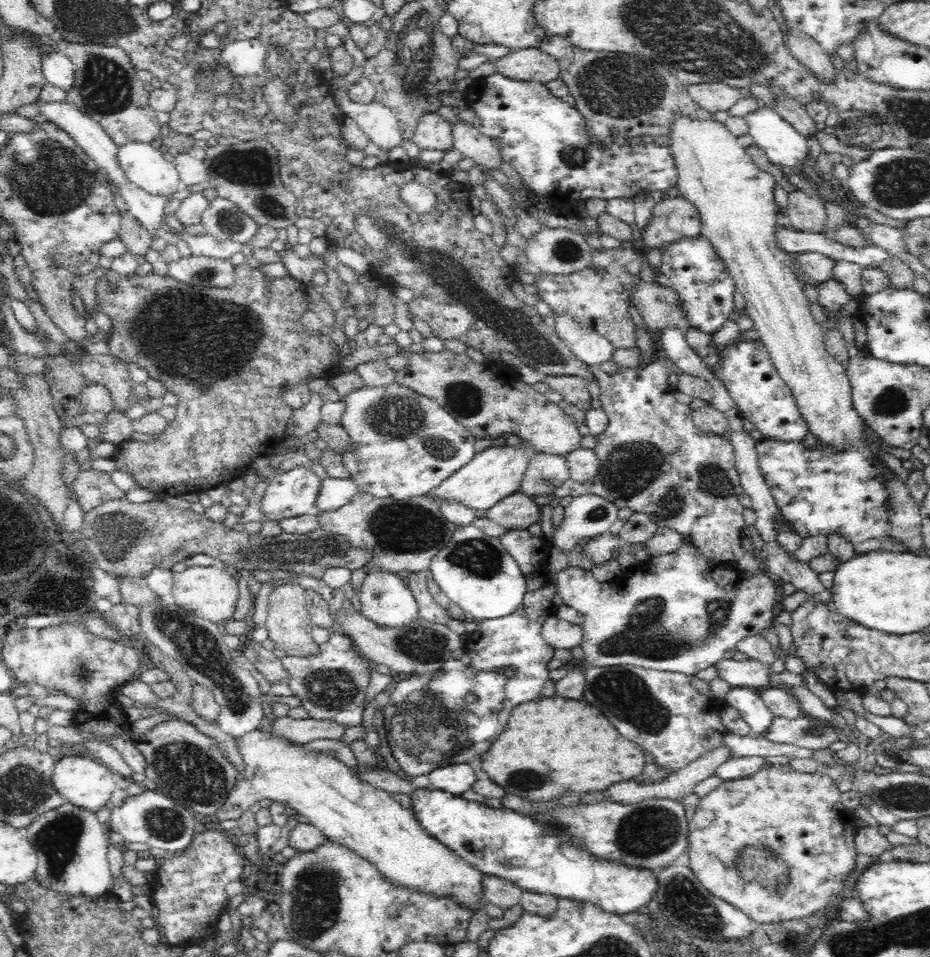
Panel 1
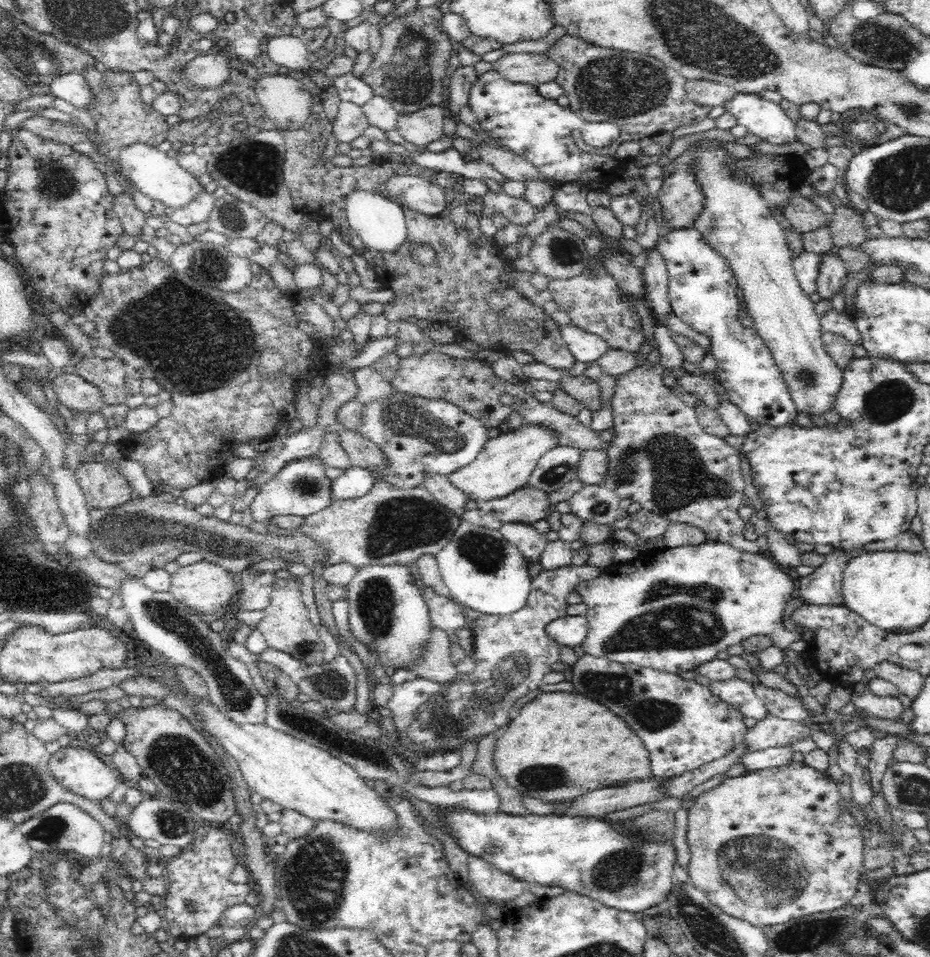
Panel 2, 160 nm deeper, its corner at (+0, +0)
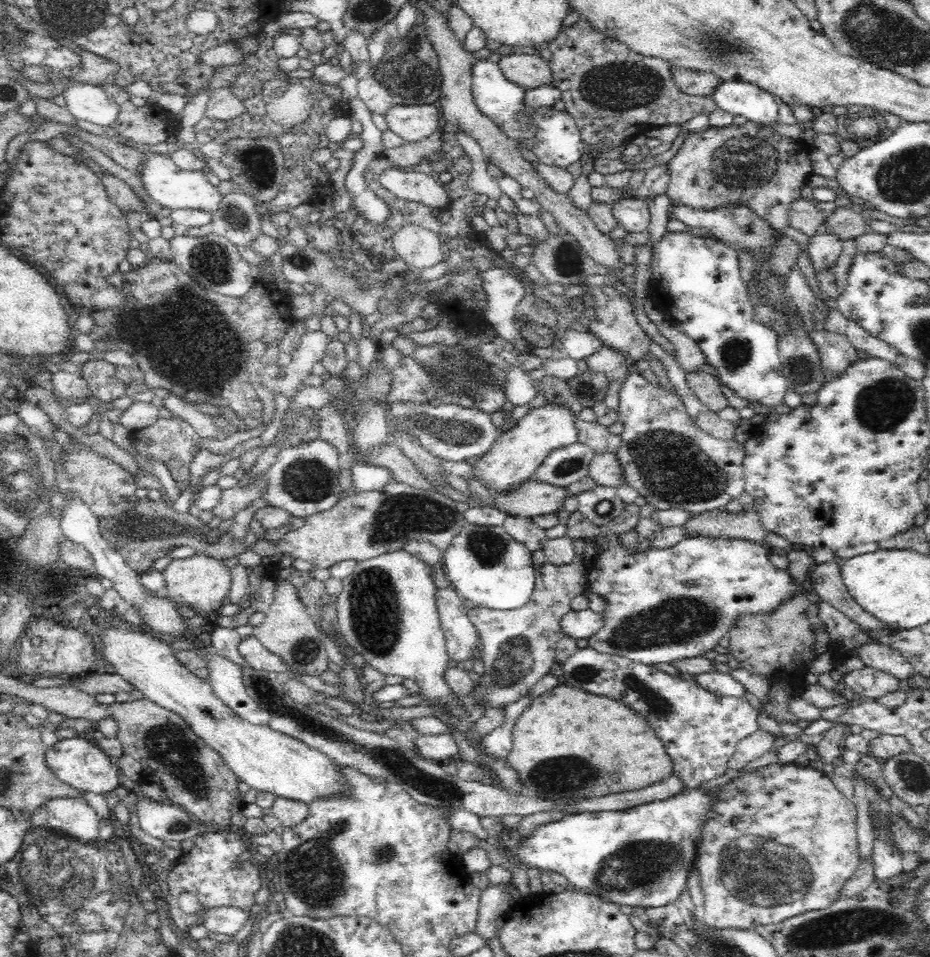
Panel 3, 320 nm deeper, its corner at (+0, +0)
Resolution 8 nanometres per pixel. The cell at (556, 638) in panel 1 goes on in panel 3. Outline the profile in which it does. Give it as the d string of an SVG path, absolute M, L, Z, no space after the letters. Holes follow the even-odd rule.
M572 609L567 612L560 620L560 629L564 635L570 636L576 640L580 638L590 638L600 630L604 624L604 615L594 612L591 609L576 611Z

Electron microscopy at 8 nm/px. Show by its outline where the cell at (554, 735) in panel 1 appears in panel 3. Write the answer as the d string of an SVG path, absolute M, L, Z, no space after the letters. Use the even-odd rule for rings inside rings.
M562 682L553 690L538 696L522 712L512 732L512 744L506 761L518 771L526 789L525 794L546 800L577 801L644 789L674 774L672 758L667 756L664 744L644 716L638 712L634 716L634 712L624 704L588 694Z

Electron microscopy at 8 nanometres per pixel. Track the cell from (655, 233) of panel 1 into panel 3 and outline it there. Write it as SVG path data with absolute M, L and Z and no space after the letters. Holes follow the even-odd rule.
M752 121L724 128L709 125L698 132L690 133L670 160L671 178L665 194L671 205L680 204L695 209L715 210L725 205L742 205L764 219L774 231L780 231L789 226L790 206L801 198L802 186L808 184L809 177L813 174L810 152L811 147L800 138L778 135L778 130L772 125L758 125Z

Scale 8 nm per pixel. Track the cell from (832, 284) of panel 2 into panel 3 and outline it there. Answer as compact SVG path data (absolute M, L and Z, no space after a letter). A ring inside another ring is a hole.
M822 230L810 236L807 249L813 267L818 272L832 268L836 259L842 254L843 241L836 234L828 234Z

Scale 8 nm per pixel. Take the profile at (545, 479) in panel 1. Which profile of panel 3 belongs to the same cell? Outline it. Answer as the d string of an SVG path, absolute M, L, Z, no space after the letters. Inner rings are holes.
M580 442L576 444L568 444L568 446L562 446L557 448L540 464L540 467L536 469L532 478L542 483L553 484L556 486L566 487L574 482L578 482L580 478L588 475L588 466L594 459L595 453L592 448L585 446Z

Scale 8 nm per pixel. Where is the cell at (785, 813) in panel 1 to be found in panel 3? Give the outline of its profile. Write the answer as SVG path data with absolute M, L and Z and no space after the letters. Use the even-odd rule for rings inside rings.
M780 762L773 763L764 767L760 767L756 770L750 770L750 772L746 772L741 775L739 778L736 778L729 784L724 786L720 786L716 788L717 792L715 796L717 796L716 803L712 804L712 808L710 808L710 812L708 812L708 818L704 820L704 824L702 824L702 834L700 834L700 838L698 838L698 852L696 852L696 858L694 858L694 866L697 868L699 872L698 875L700 877L700 886L702 888L702 893L704 894L704 907L701 910L701 916L704 921L704 925L706 925L706 929L708 930L721 930L721 929L736 929L746 930L746 928L754 928L754 926L758 926L758 924L776 924L776 922L782 922L784 918L792 918L792 916L796 916L799 914L809 913L809 910L822 910L824 907L830 906L836 899L840 898L840 889L844 886L844 883L854 874L854 871L858 868L858 865L861 865L861 858L858 852L858 833L857 833L857 808L855 804L852 803L852 800L846 798L844 794L840 794L840 792L836 789L832 780L828 778L824 771L818 771L817 769L812 769L810 767L802 767L798 764L786 763L782 764Z

